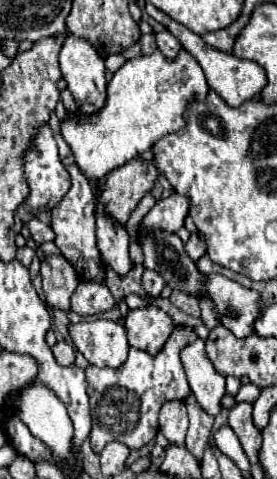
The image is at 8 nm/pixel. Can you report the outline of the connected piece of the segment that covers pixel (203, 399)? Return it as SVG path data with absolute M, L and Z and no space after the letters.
M198 338L182 350L182 364L190 390L196 396L200 408L210 416L218 416L222 412L222 398L226 394L226 380L212 366L204 350L204 340Z

